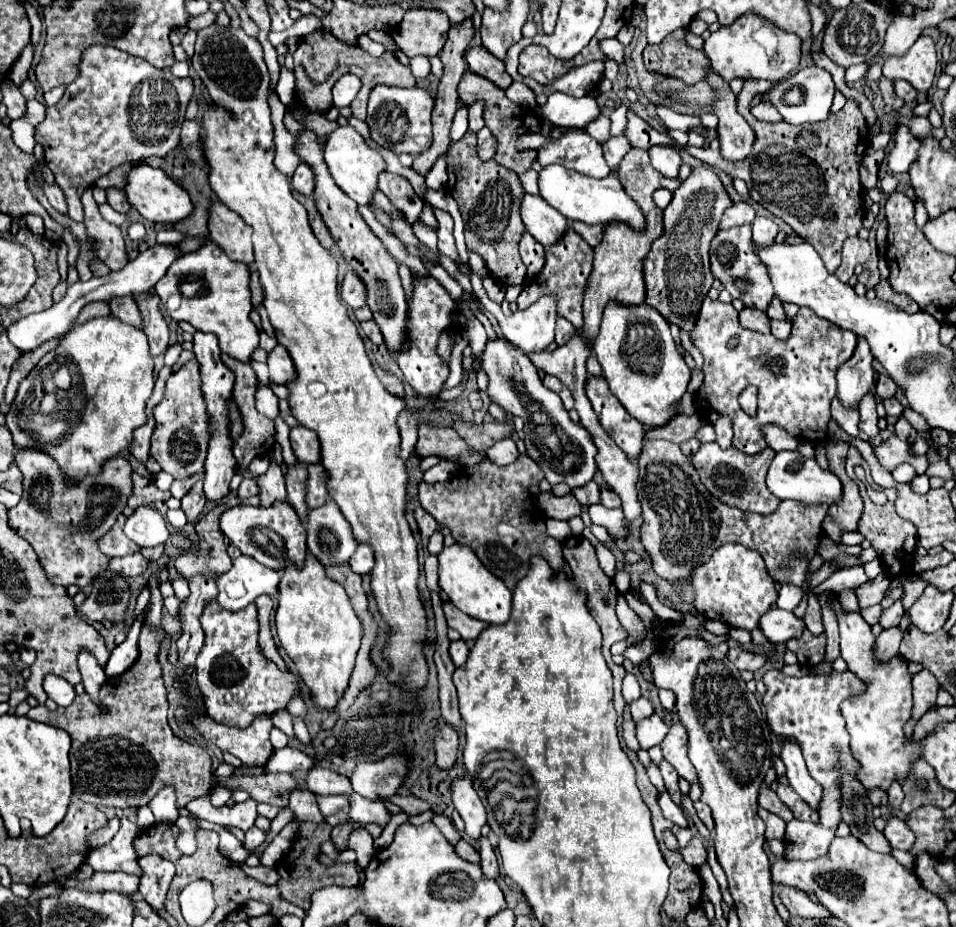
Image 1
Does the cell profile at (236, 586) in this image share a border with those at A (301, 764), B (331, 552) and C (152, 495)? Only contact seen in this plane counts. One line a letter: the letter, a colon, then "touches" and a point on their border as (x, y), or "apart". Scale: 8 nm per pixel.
A: apart
B: apart
C: apart

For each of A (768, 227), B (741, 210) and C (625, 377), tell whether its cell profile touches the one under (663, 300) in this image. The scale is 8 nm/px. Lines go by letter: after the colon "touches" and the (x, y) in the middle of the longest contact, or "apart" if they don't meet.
A: apart
B: touches (723, 213)
C: touches (658, 311)

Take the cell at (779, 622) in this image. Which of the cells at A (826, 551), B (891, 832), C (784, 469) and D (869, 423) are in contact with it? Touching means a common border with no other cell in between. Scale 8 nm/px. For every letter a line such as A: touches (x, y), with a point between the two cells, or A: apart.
A: apart
B: apart
C: apart
D: apart

